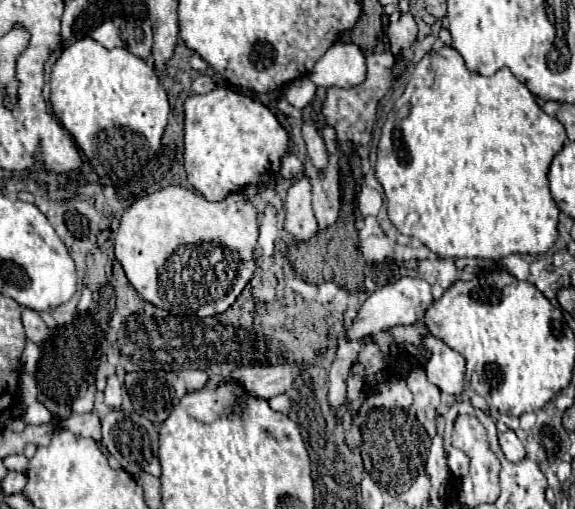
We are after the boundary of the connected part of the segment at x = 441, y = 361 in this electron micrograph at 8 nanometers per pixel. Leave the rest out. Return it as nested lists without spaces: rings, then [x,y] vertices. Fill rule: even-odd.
[[[427,333],[421,339],[423,347],[431,353],[429,361],[425,363],[425,373],[431,383],[435,383],[443,393],[459,395],[463,393],[465,385],[465,361],[463,357],[445,345],[441,339]],[[429,365],[429,369],[427,369]]]

